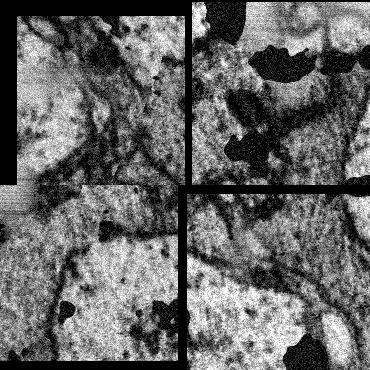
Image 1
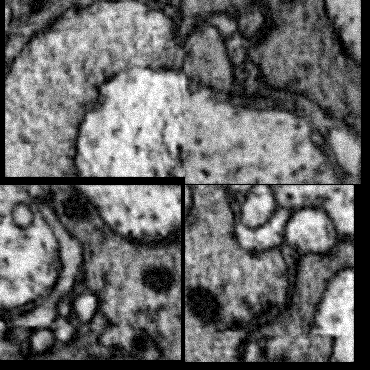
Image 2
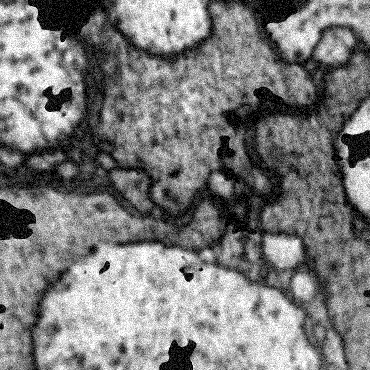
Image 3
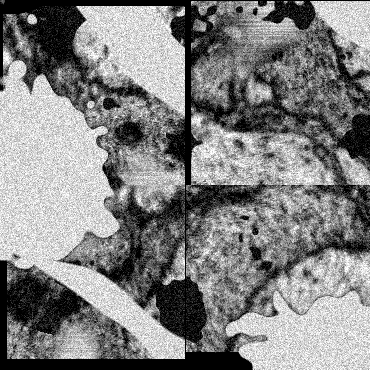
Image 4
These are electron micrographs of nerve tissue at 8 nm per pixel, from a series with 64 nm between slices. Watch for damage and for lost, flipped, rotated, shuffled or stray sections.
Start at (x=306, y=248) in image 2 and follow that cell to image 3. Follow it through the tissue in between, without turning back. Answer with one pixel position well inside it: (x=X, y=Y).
(x=338, y=43)

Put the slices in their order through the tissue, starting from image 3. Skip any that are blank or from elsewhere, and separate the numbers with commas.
3, 4, 1, 2

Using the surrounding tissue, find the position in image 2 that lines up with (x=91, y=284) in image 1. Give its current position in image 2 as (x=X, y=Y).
(x=107, y=114)

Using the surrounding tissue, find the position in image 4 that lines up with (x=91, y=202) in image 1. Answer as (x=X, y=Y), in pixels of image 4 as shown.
(x=297, y=218)

